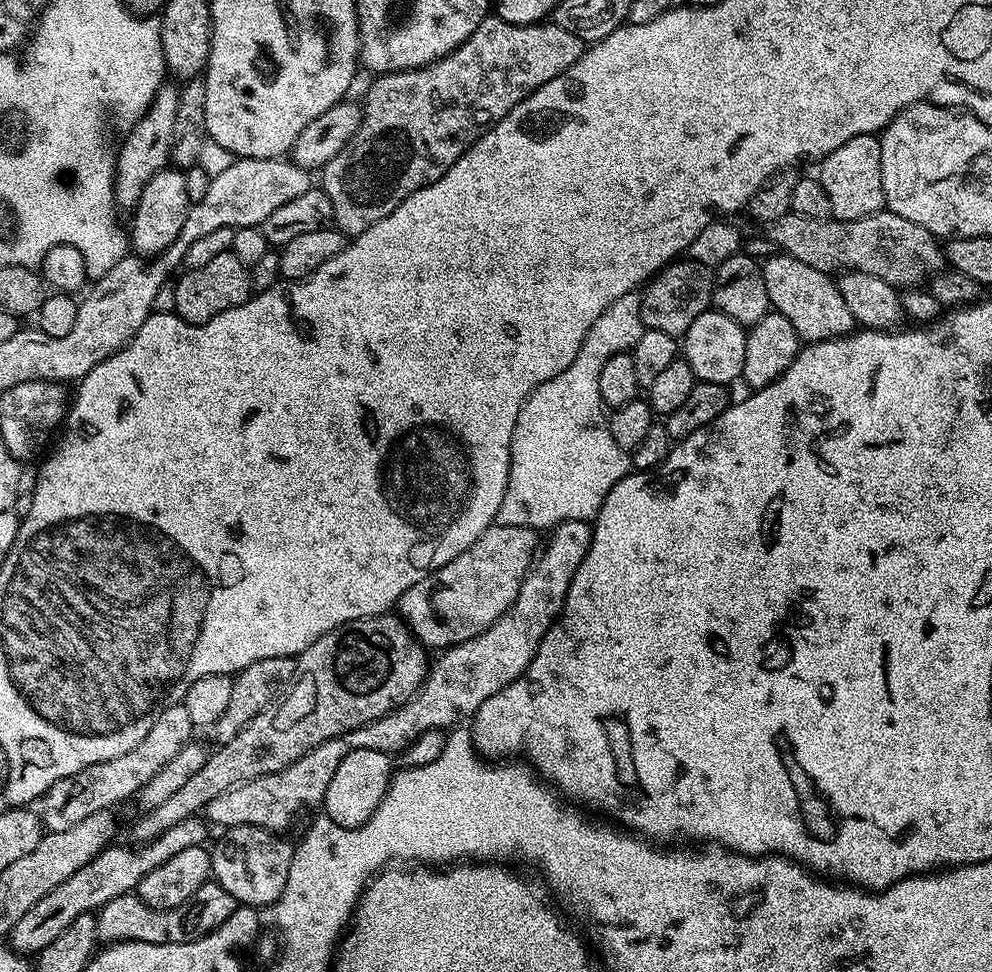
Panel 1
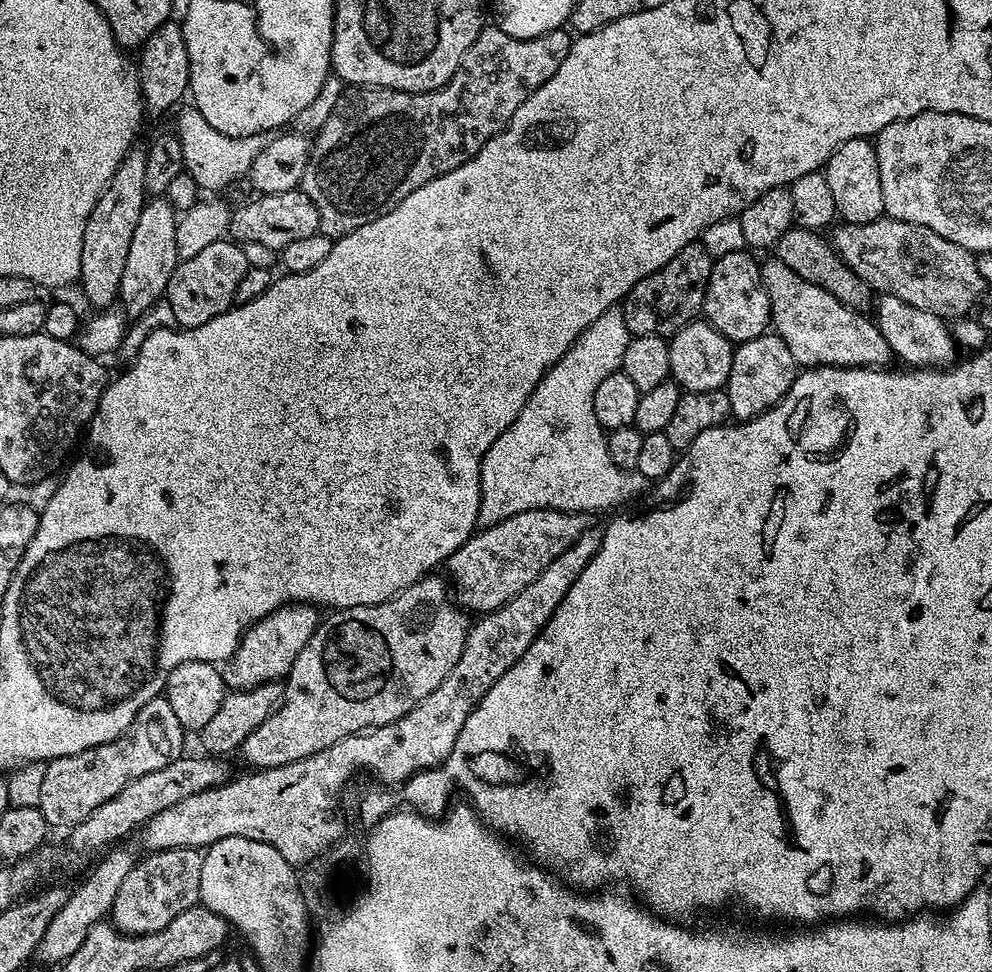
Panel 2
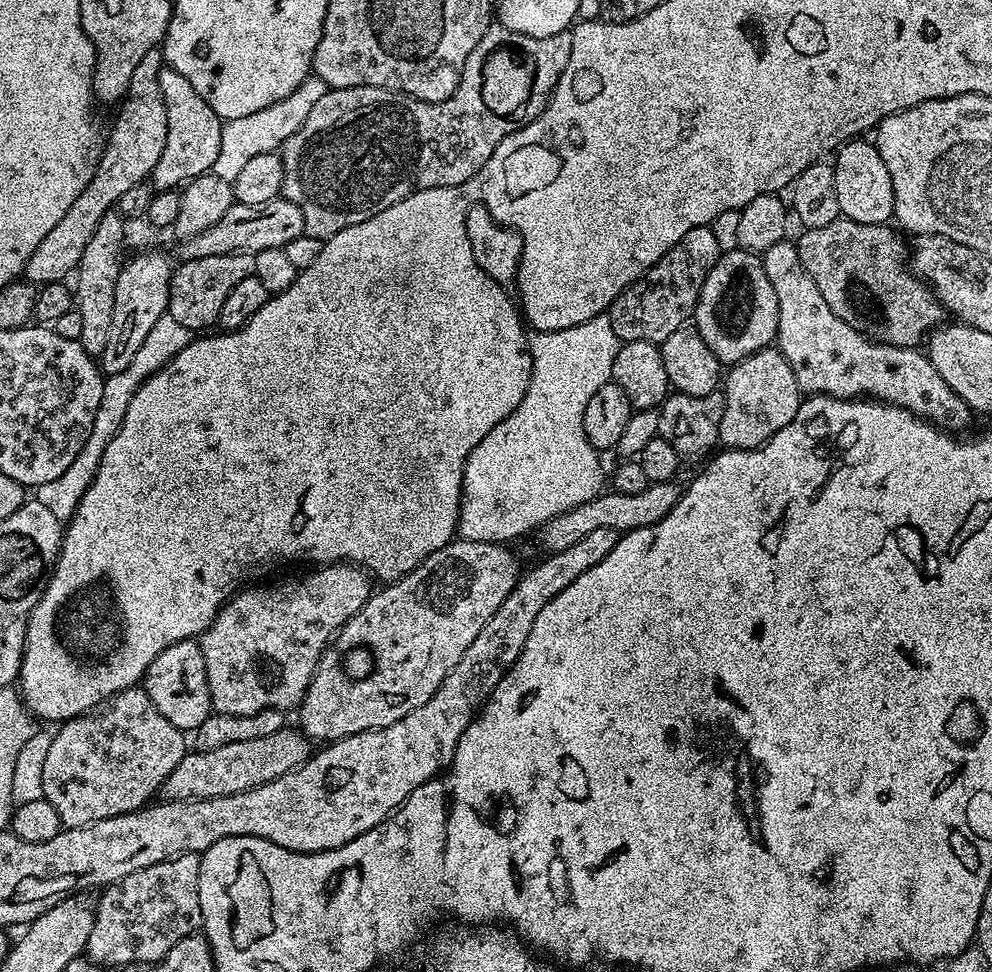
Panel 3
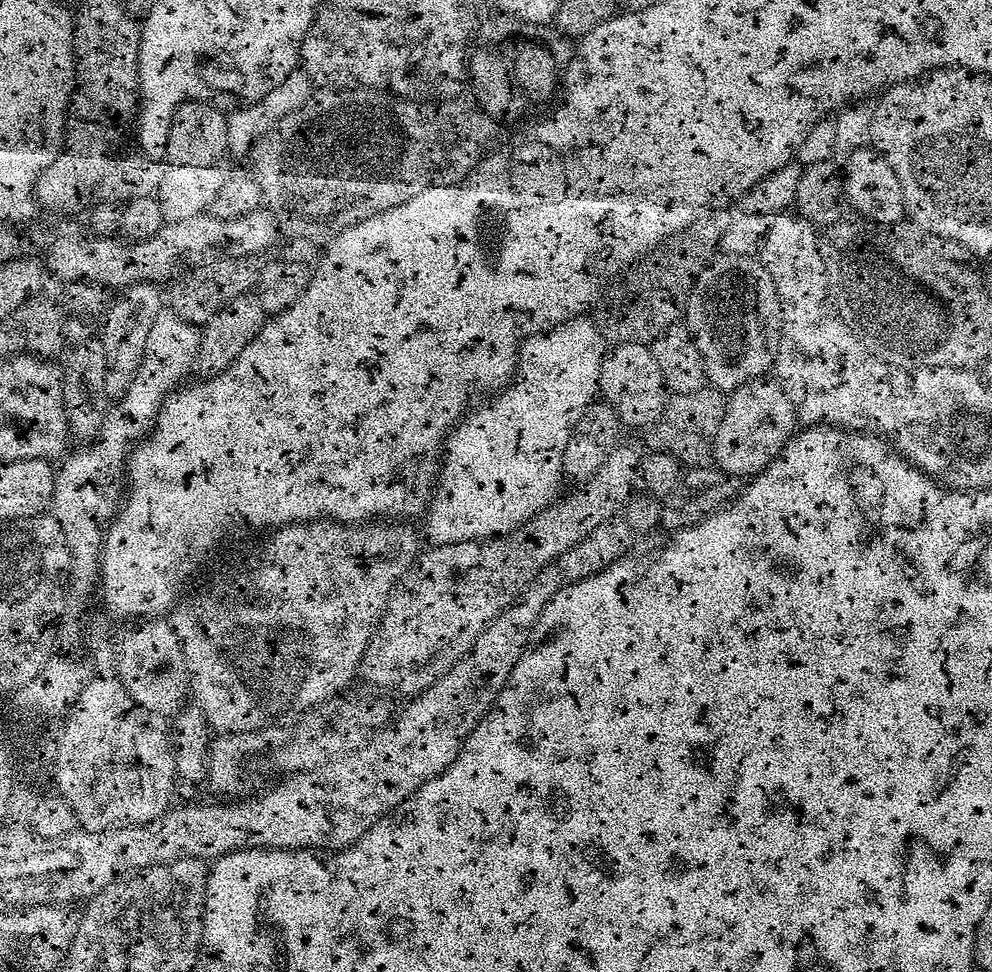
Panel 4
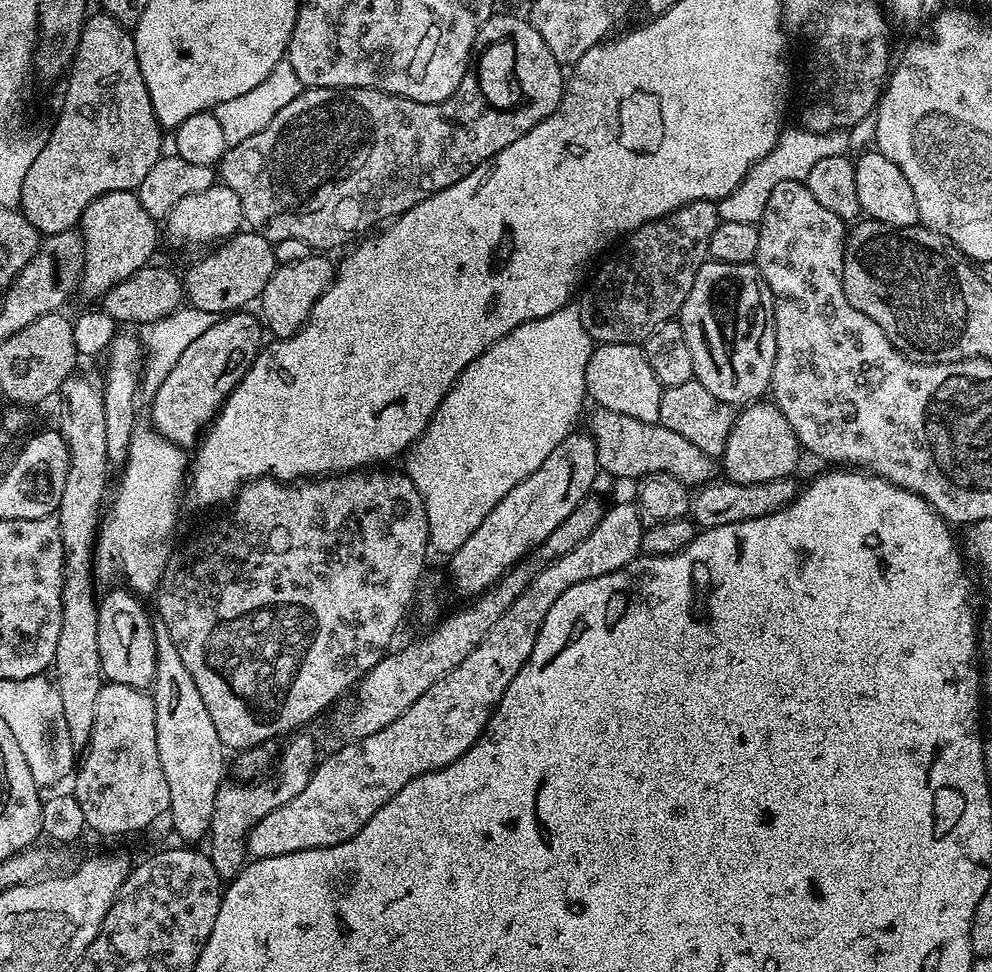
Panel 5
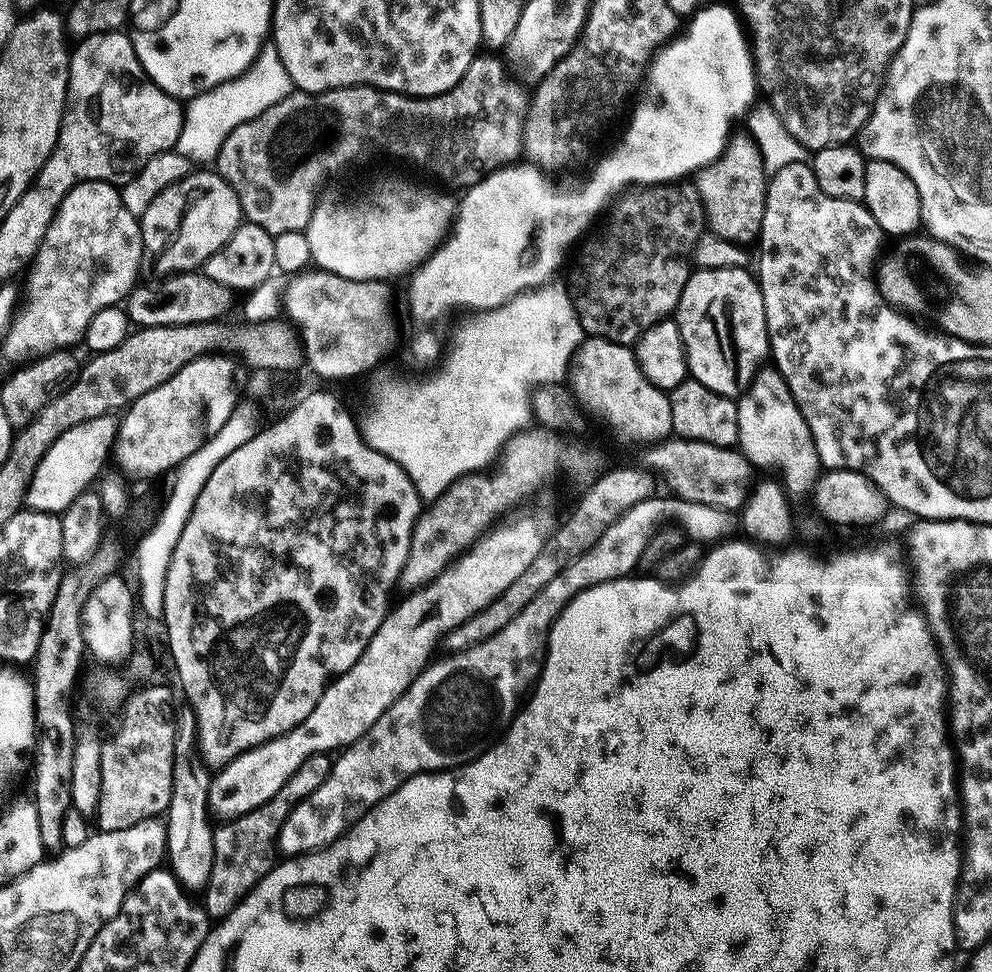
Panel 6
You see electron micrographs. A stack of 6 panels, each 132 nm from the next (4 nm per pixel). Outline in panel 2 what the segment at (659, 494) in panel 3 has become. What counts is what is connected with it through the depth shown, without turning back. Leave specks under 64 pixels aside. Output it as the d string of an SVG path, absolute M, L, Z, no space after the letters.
M539 508L522 510L522 514L481 527L447 558L446 576L454 589L455 603L475 614L498 610L510 602L510 598L522 594L522 590L526 590L526 586L530 586L530 582L534 582L534 578L538 578L558 554L570 550L570 546L574 546L574 542L578 542L593 524L593 517L586 512Z

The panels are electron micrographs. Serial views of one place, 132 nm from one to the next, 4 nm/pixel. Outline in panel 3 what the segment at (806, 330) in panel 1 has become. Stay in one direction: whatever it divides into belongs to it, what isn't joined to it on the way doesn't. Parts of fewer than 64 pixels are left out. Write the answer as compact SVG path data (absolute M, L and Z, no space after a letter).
M785 238L770 246L762 254L766 278L770 278L770 286L774 286L774 294L778 294L778 330L775 343L781 354L790 362L790 370L794 370L794 378L798 378L798 386L801 393L808 396L837 396L843 400L857 398L871 398L885 404L893 404L899 408L905 408L907 412L913 412L921 420L935 424L937 428L956 430L952 428L964 428L974 417L973 409L967 402L958 398L946 382L942 382L942 374L934 370L927 355L916 348L897 348L886 350L885 345L876 344L868 340L854 326L842 322L834 310L822 298L818 286L814 286L814 278L806 274L802 262L798 258L798 250L791 239Z

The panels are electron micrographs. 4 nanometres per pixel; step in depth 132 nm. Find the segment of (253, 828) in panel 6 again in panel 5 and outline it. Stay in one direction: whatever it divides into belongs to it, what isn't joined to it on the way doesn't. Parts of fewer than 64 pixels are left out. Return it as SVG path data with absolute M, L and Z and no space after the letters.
M304 734L293 735L287 741L289 744L285 746L284 753L275 761L276 773L265 784L260 784L261 782L235 782L236 784L225 782L220 785L218 794L214 798L214 814L210 829L210 841L212 840L210 855L214 870L220 875L221 881L233 880L244 869L249 859L246 841L253 826L262 822L266 814L274 814L274 810L298 798L298 794L306 790L310 778L316 773L318 763L316 740L312 736L300 735Z

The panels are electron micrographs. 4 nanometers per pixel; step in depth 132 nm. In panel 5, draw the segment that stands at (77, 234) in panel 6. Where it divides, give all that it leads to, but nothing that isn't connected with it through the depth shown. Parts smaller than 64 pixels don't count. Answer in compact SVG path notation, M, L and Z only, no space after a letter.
M135 191L111 192L102 194L86 206L86 210L80 215L78 231L84 238L84 272L80 275L79 295L84 295L88 300L99 301L118 282L130 278L139 268L149 267L152 255L156 252L156 228L157 221L142 210L142 202Z

